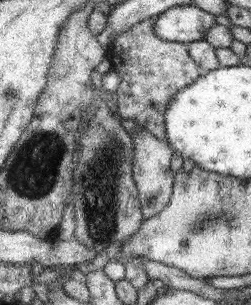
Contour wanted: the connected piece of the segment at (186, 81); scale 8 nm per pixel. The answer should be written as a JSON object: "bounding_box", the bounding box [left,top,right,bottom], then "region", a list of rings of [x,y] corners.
{"bounding_box":[108,18,201,142],"region":[[[147,18],[119,34],[108,49],[108,59],[112,69],[122,77],[121,87],[115,93],[118,95],[117,113],[120,118],[133,120],[167,142],[165,114],[170,100],[201,77],[198,63],[190,57],[188,45],[166,42],[156,35],[153,29],[155,18]]]}

